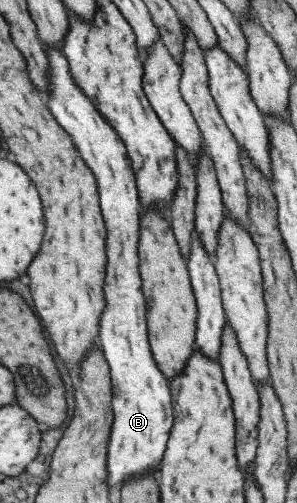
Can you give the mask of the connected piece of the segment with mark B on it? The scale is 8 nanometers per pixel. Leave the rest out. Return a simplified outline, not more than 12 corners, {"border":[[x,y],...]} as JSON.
{"border":[[44,46],[48,109],[105,225],[96,341],[109,367],[108,487],[157,470],[172,427],[138,271],[125,145]]}

